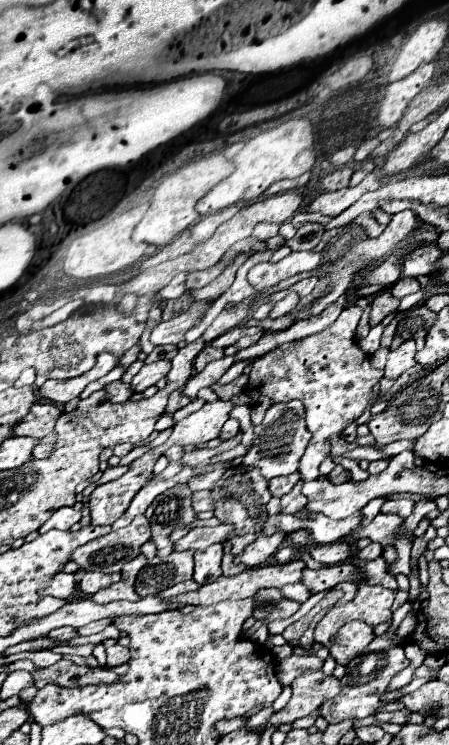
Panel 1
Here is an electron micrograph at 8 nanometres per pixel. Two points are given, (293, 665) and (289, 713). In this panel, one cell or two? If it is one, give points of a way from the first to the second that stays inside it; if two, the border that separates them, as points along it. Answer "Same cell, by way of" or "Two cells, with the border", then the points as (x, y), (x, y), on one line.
Two cells, with the border (291, 687), (292, 681), (300, 673), (306, 671), (306, 669), (312, 669), (313, 671), (321, 670)

